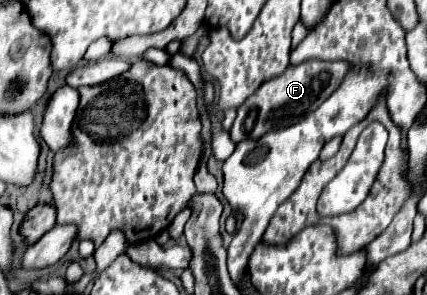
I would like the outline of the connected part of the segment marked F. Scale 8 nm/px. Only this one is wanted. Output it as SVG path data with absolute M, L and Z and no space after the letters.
M309 59L299 65L289 65L281 75L265 81L255 95L251 95L239 109L237 109L237 119L233 121L233 127L229 131L231 141L239 143L247 137L259 139L261 135L273 131L273 129L283 129L299 119L307 117L311 111L315 111L343 81L347 75L349 65L343 61L321 61L321 59Z

